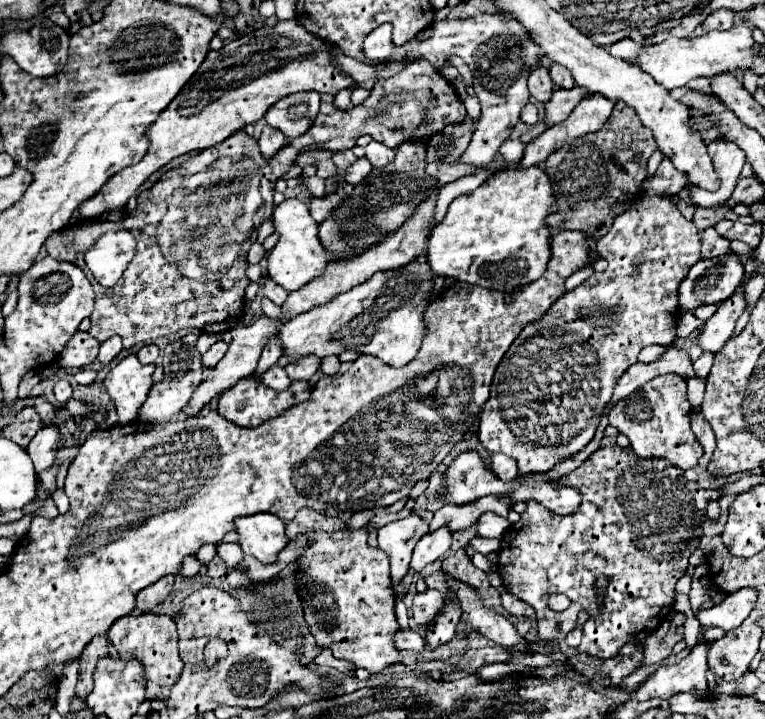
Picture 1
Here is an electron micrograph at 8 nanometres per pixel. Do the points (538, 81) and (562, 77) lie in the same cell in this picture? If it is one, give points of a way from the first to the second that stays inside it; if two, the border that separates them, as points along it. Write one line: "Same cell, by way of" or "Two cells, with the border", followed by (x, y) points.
Two cells, with the border (547, 64), (549, 74), (551, 75), (551, 80), (554, 82), (554, 85), (557, 88)

